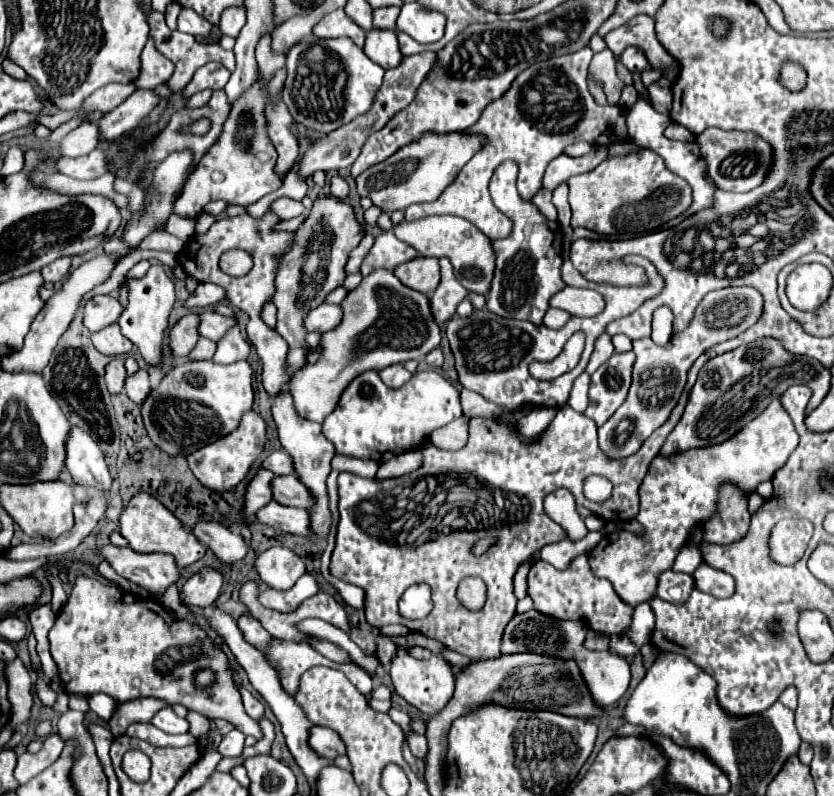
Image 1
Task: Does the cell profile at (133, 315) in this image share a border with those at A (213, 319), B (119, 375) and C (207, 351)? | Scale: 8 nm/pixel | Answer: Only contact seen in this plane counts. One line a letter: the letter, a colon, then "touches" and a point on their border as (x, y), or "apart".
A: apart
B: apart
C: apart

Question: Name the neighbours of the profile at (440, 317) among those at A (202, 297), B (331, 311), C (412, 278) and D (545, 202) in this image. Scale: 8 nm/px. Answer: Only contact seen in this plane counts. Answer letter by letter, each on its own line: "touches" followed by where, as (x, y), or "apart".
A: apart
B: apart
C: touches (439, 277)
D: apart

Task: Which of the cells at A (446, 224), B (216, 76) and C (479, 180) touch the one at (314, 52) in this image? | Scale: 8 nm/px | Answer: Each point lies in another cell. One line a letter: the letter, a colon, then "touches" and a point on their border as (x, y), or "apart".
A: apart
B: apart
C: apart

